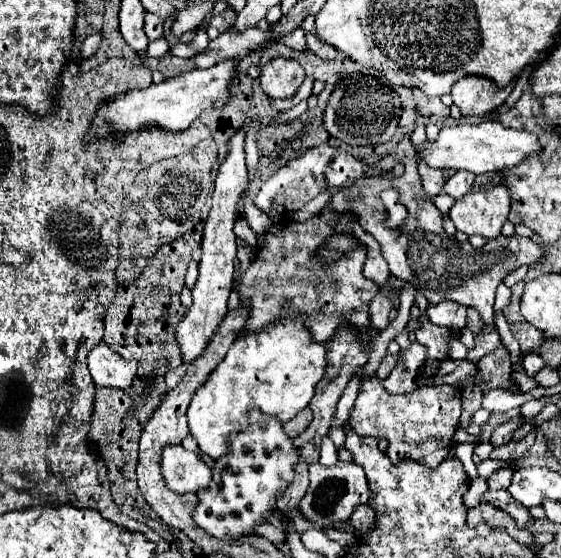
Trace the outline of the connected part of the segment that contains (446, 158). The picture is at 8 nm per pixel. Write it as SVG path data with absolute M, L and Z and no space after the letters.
M483 121L479 125L455 125L455 127L443 127L437 135L437 139L425 141L417 147L417 161L427 163L433 169L447 169L447 171L469 171L475 175L499 171L505 167L513 167L525 157L539 153L537 135L529 131L517 131L517 129L505 129L497 121Z

